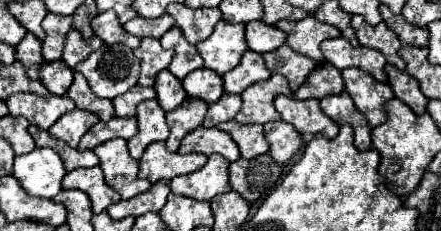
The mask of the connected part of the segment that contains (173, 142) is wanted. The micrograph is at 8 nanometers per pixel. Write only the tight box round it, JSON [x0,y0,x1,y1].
[166,98,208,152]

